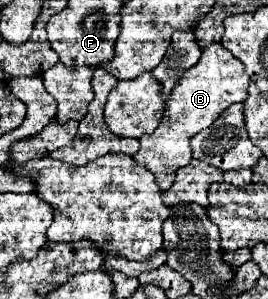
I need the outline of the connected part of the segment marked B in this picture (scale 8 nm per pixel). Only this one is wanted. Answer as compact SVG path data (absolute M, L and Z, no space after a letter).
M219 42L209 44L207 48L203 48L201 60L193 68L189 68L173 88L159 128L153 134L145 134L139 138L141 148L133 156L133 160L141 162L149 172L153 172L159 188L167 190L173 184L177 168L185 166L191 160L191 136L209 128L211 122L217 120L227 106L235 102L245 102L247 88L249 76L245 74L243 64Z

